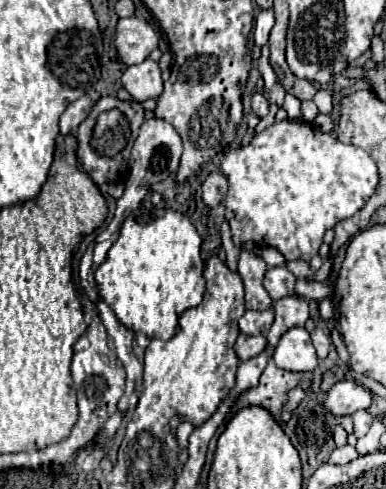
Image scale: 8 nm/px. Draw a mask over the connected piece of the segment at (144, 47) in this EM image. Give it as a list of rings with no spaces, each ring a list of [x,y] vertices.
[[[135,16],[119,18],[115,28],[115,48],[127,66],[143,62],[151,50],[157,48],[157,42],[157,32],[145,20]]]

